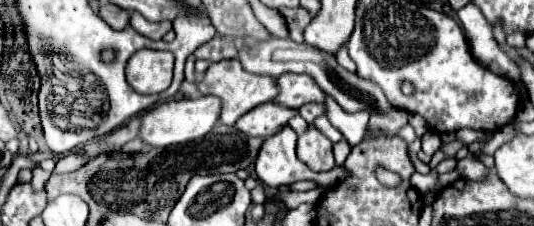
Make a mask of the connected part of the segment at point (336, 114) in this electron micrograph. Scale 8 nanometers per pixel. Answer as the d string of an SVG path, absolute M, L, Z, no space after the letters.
M329 96L325 108L327 108L325 116L329 118L329 122L343 134L343 138L351 146L357 146L363 140L367 128L367 118L363 116L365 112L355 112L355 114L343 112L343 108L339 108L339 104L335 104L335 100L331 100Z

